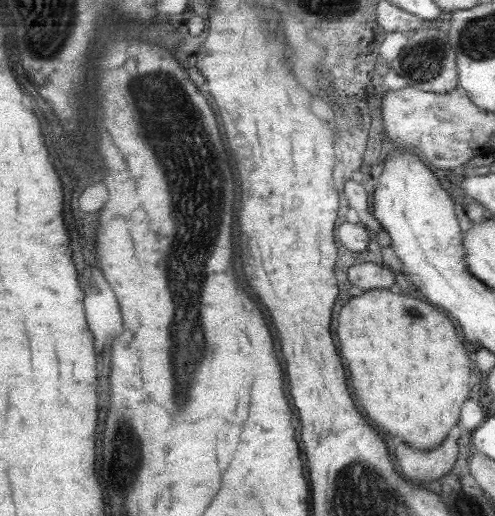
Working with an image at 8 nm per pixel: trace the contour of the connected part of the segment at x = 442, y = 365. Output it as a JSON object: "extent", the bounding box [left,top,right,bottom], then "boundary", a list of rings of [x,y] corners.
{"extent":[338,288,472,451],"boundary":[[[375,288],[364,291],[362,295],[352,296],[340,310],[338,324],[340,354],[348,362],[350,384],[354,388],[352,394],[366,416],[388,432],[402,436],[404,442],[412,444],[414,448],[423,451],[436,448],[450,429],[460,424],[462,405],[470,396],[472,362],[450,318],[442,314],[437,306],[412,295]]]}

